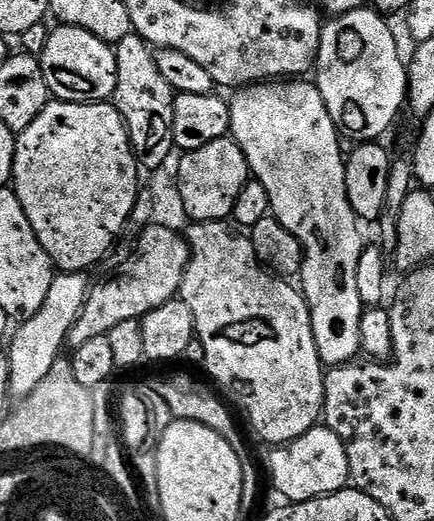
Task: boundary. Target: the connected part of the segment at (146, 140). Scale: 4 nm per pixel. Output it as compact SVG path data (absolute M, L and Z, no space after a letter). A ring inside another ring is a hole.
M137 34L126 35L121 42L114 44L117 61L117 85L113 102L127 126L131 147L140 168L155 171L176 150L173 137L173 105L176 91L169 81L161 77L155 64L155 56L150 43Z

